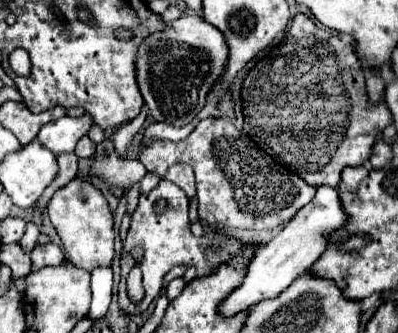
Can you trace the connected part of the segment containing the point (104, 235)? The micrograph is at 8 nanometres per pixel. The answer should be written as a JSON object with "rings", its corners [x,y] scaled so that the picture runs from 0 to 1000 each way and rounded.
{"rings":[[[183,538],[148,574],[123,604],[118,622],[123,658],[148,700],[158,724],[158,748],[168,760],[168,784],[188,796],[193,808],[209,808],[229,820],[244,802],[279,802],[284,790],[284,646],[269,622],[269,598],[249,568],[214,544]]]}

